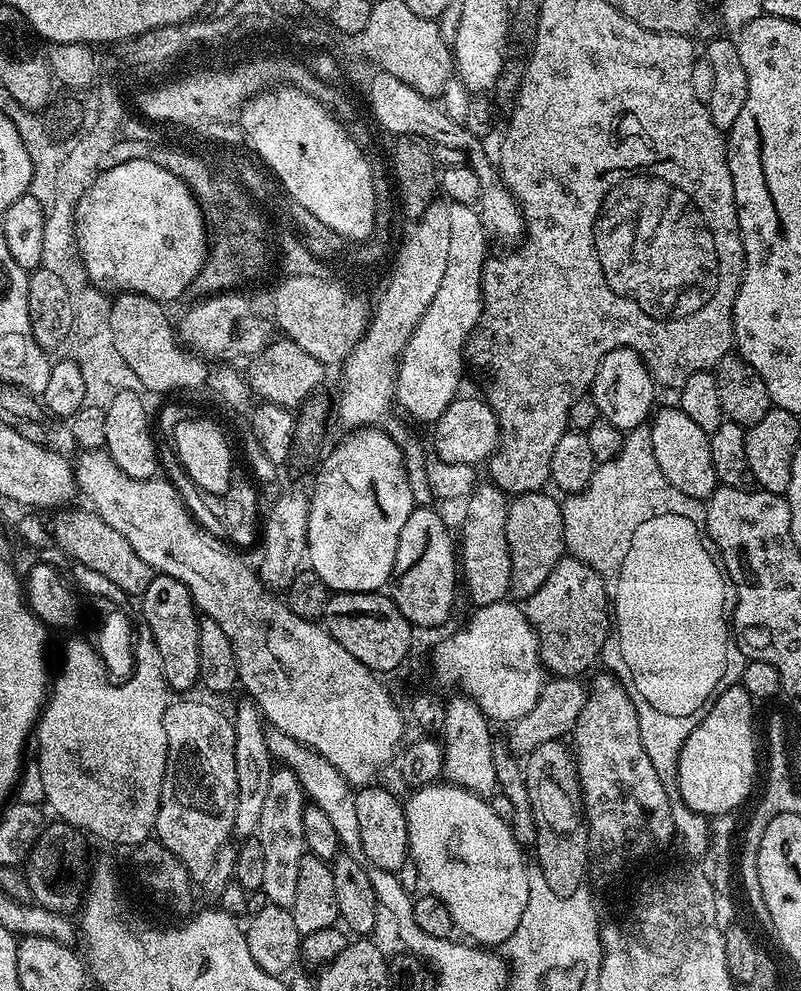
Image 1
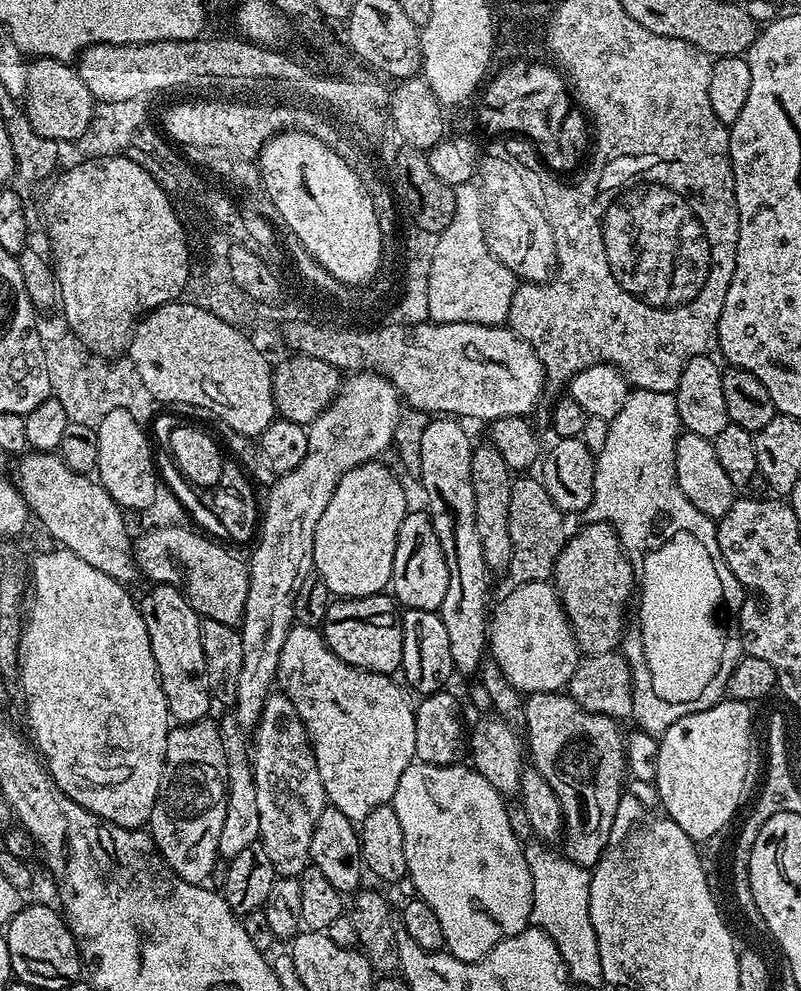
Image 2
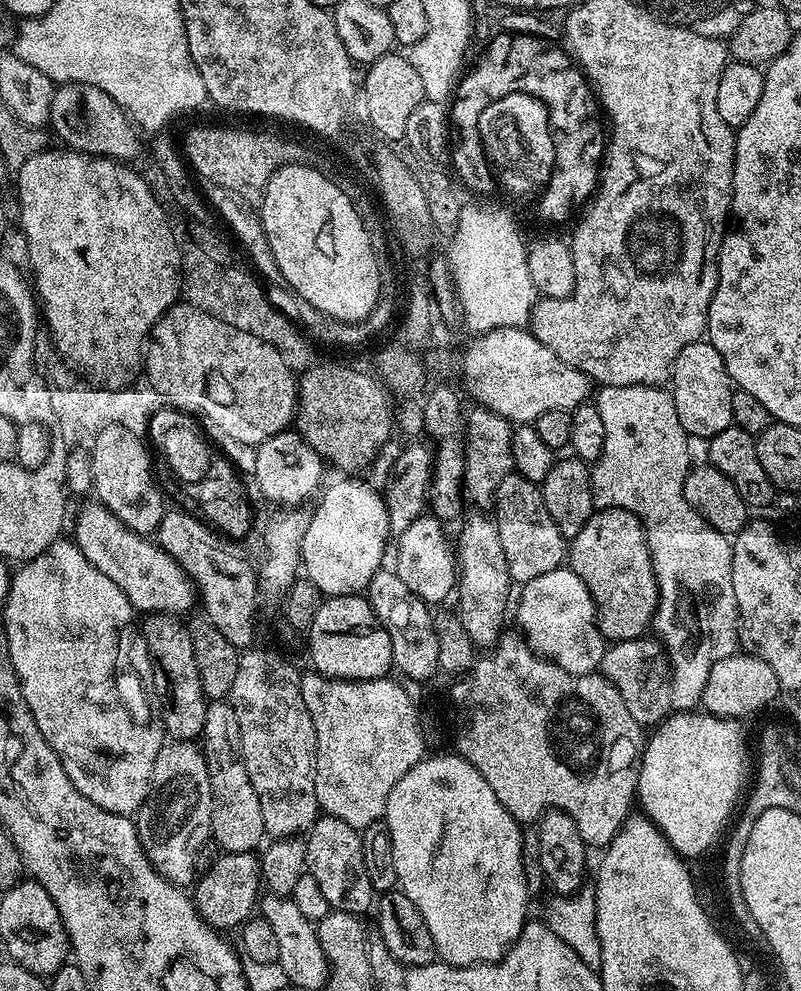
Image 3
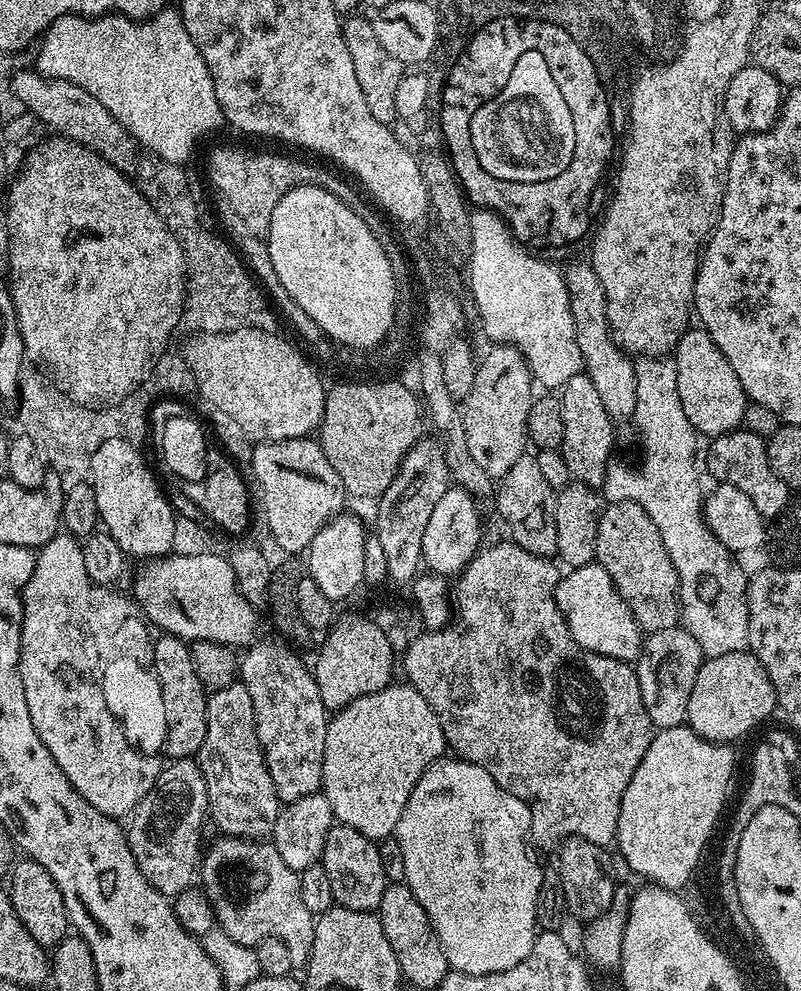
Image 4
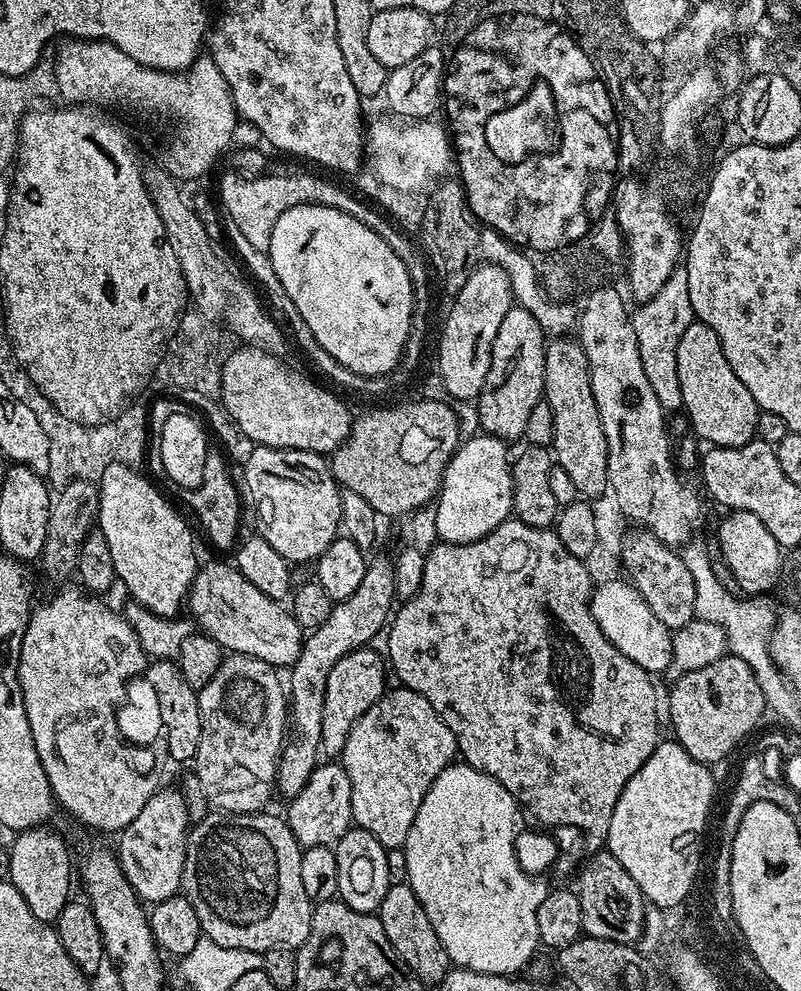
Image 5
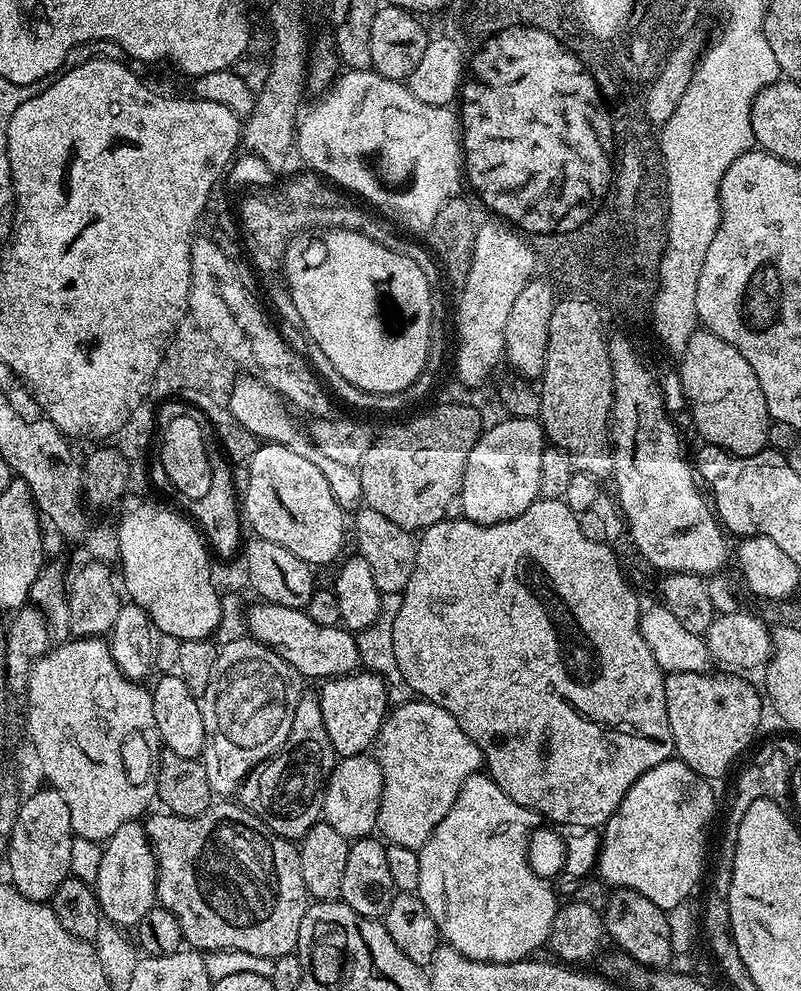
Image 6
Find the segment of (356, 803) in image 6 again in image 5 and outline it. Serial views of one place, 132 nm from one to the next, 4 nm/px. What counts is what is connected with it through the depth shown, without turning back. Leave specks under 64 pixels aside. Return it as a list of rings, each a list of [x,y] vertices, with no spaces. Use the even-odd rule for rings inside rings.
[[[320,762],[310,774],[306,786],[298,795],[287,801],[288,813],[286,819],[294,838],[304,848],[322,846],[323,844],[335,846],[353,827],[352,818],[352,791],[350,778],[346,774],[343,763]]]

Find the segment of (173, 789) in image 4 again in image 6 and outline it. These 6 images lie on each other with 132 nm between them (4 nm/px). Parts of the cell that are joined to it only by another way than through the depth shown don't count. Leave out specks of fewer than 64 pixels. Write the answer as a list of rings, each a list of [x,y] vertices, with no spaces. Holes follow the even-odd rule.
[[[139,819],[126,822],[114,830],[110,839],[103,841],[104,853],[99,853],[98,876],[94,883],[100,903],[101,917],[117,926],[139,925],[150,909],[157,907],[156,853],[148,840],[148,832]]]

